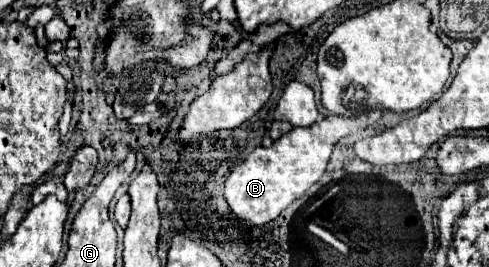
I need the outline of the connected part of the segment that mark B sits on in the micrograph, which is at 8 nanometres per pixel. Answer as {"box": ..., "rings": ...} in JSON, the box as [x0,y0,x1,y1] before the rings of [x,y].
{"box":[224,115,360,227],"rings":[[[330,115],[310,127],[294,127],[270,147],[256,147],[248,159],[228,175],[224,183],[224,195],[232,213],[256,227],[276,219],[290,203],[302,197],[304,191],[324,175],[334,145],[342,137],[354,133],[356,127],[360,127],[356,119]]]}

